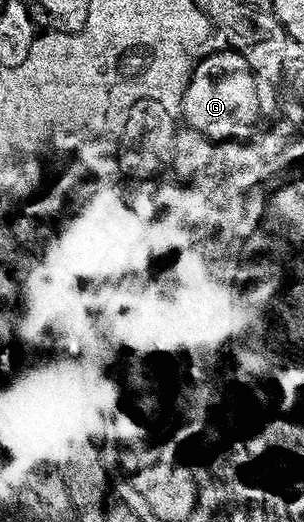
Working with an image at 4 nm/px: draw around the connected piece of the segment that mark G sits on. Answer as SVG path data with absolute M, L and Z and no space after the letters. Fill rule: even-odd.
M230 48L213 50L196 65L184 92L181 108L184 123L214 142L244 139L259 120L259 100L255 96L257 78L247 60Z

